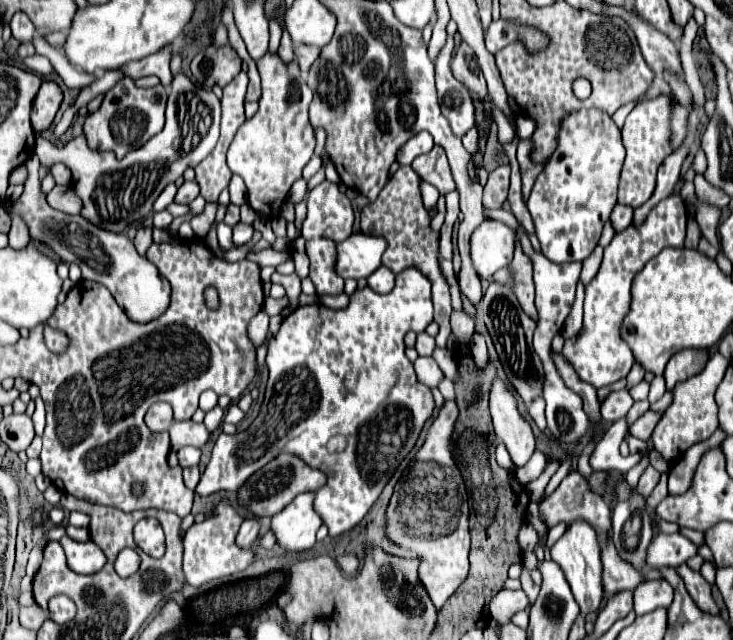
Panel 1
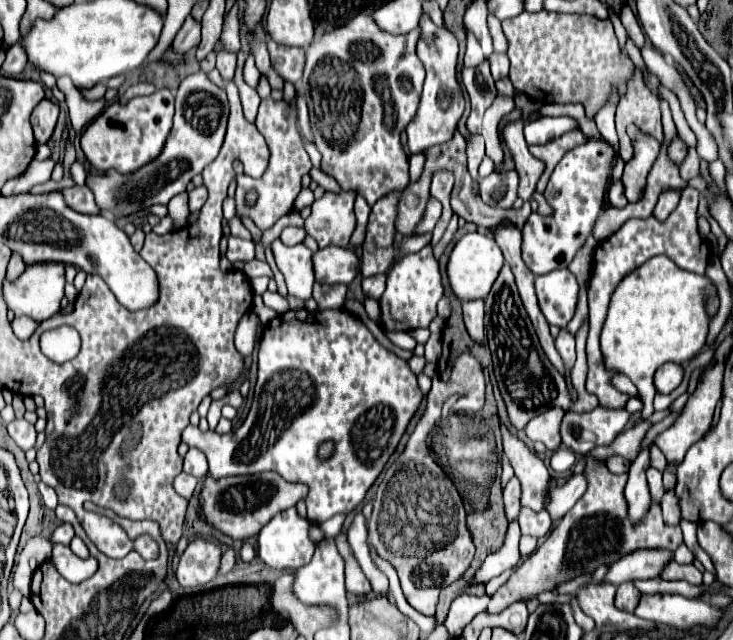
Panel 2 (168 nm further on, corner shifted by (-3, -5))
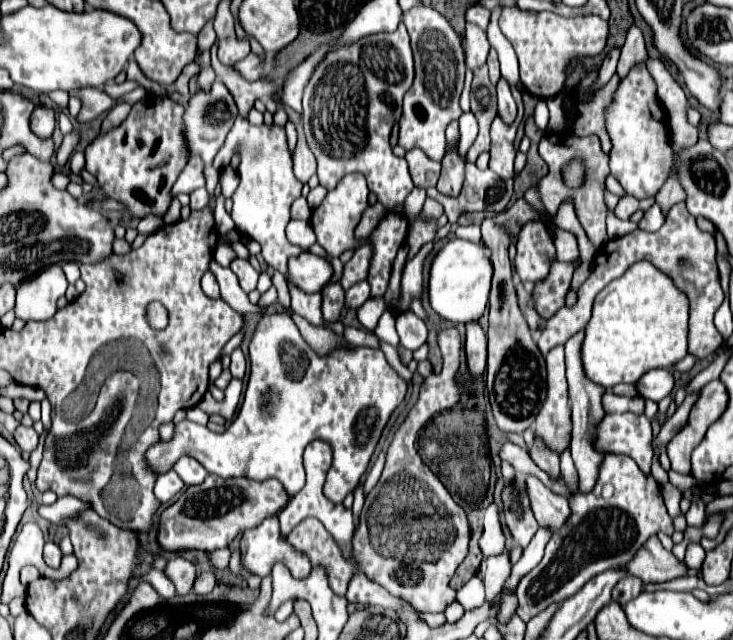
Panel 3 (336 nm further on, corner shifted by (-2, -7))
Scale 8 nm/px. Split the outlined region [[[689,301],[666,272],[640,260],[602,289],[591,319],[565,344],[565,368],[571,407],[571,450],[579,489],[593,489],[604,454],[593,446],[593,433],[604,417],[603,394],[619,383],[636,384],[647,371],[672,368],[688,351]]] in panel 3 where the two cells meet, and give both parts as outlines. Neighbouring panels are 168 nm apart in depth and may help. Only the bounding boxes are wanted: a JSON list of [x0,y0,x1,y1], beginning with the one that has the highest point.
[[582,260,689,391],[565,328,607,492]]

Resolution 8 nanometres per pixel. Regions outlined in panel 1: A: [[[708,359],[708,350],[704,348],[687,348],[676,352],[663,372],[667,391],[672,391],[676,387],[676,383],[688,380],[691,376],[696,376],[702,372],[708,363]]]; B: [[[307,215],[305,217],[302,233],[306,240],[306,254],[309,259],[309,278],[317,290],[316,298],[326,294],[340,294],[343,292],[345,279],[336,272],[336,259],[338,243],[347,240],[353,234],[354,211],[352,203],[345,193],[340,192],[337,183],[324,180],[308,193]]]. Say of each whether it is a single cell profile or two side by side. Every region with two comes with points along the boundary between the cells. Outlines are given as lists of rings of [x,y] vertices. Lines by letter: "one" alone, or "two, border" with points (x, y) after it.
A: one
B: two, border (306, 240), (314, 236), (323, 236), (333, 239), (337, 243)

